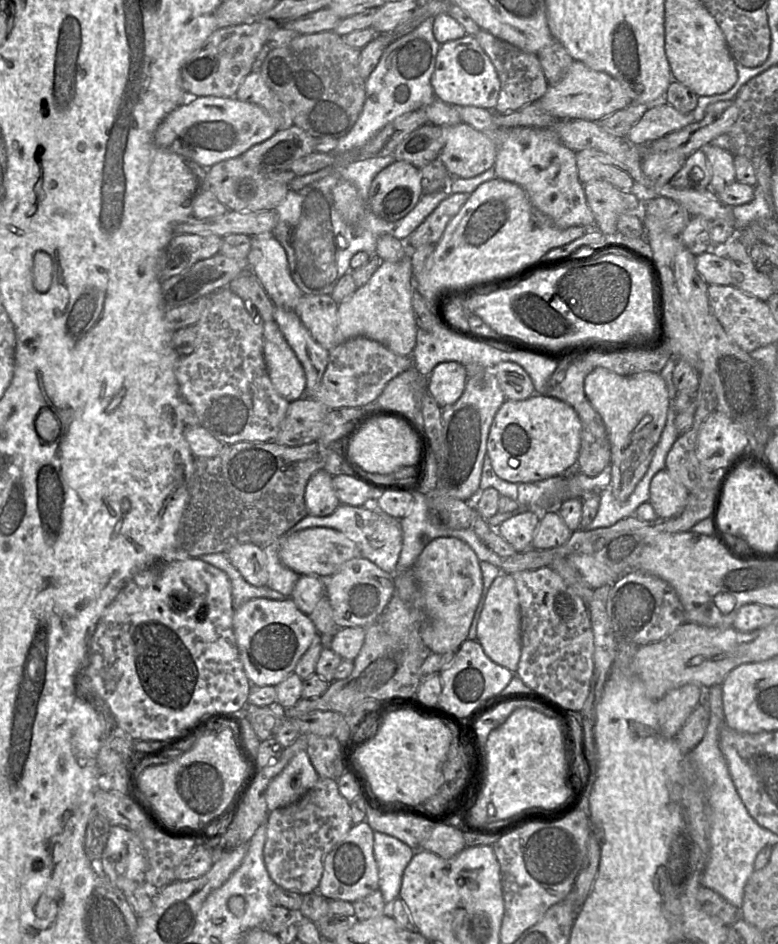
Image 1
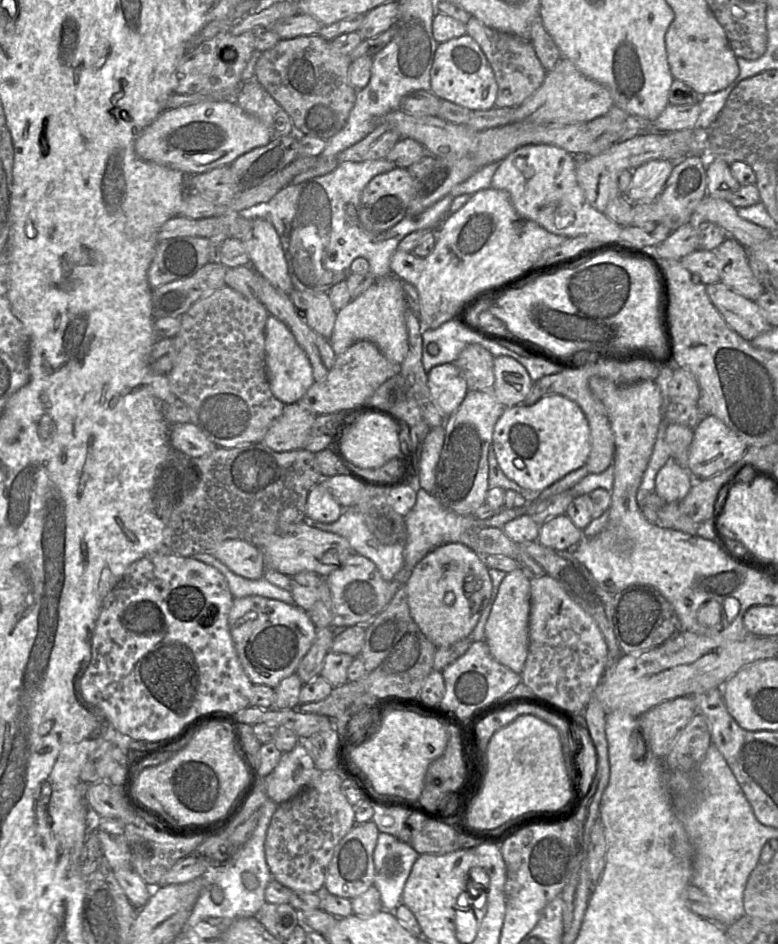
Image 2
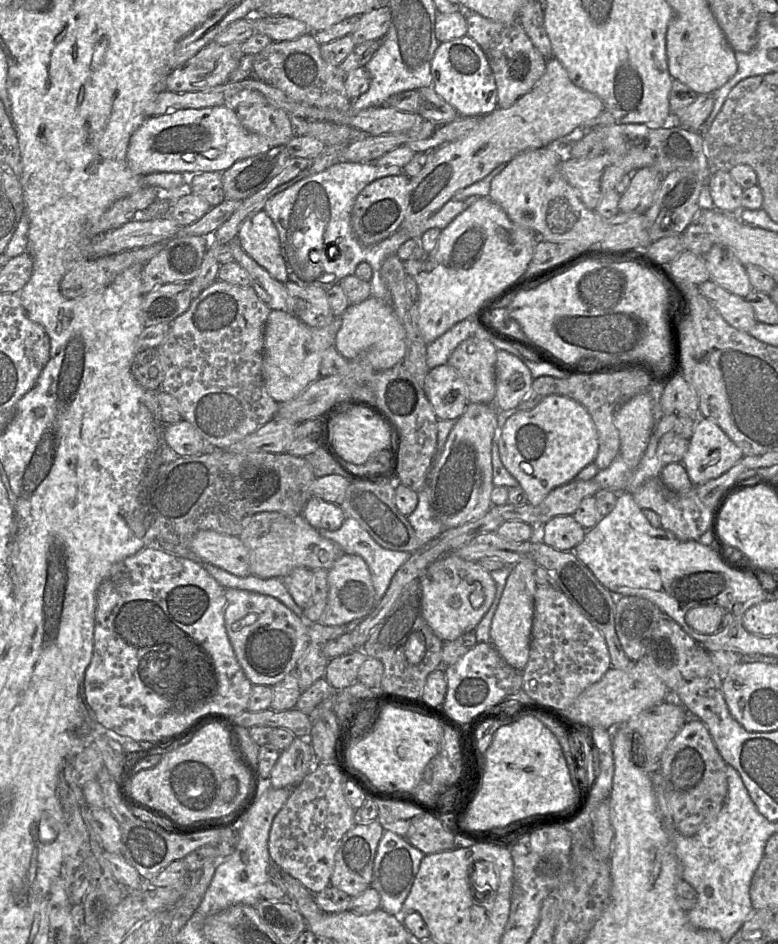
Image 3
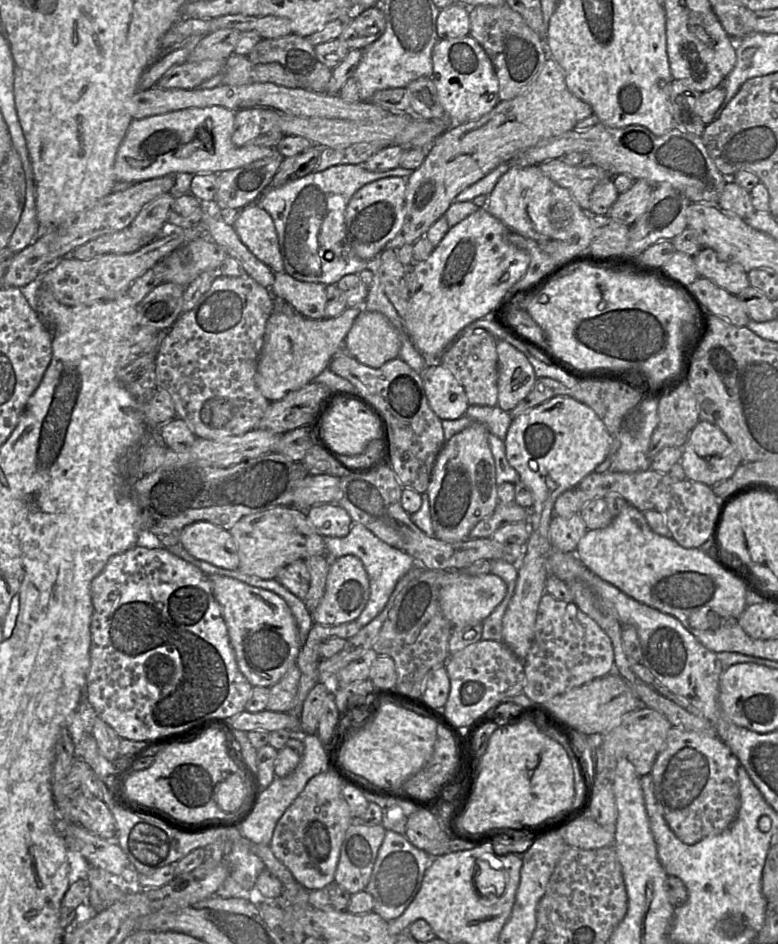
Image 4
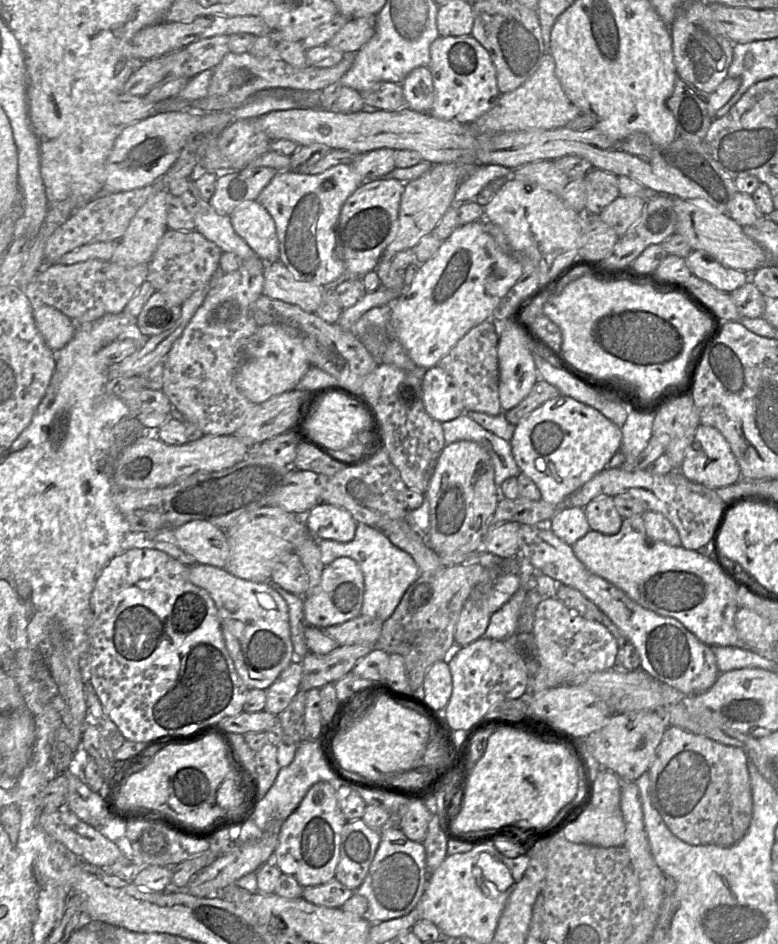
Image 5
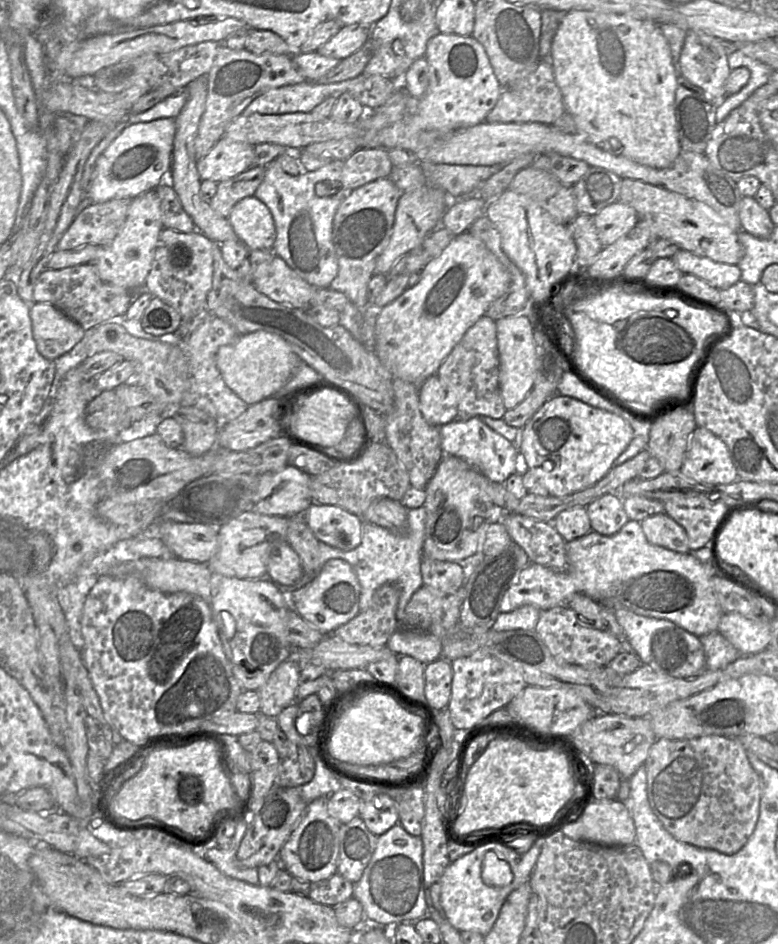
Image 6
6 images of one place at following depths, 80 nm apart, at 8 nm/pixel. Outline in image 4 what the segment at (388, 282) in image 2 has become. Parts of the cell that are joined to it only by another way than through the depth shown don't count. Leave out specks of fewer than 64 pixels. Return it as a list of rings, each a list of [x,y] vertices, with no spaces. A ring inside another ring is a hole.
[[[362,311],[349,330],[342,350],[362,365],[378,369],[398,358],[400,347],[398,333],[384,315]]]

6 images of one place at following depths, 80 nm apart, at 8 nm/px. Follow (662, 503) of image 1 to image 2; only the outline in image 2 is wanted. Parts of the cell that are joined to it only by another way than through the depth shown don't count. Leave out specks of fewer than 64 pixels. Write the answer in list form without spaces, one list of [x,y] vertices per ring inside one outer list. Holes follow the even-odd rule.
[[[669,460],[657,473],[655,492],[665,502],[678,502],[690,492],[694,478],[675,460]]]

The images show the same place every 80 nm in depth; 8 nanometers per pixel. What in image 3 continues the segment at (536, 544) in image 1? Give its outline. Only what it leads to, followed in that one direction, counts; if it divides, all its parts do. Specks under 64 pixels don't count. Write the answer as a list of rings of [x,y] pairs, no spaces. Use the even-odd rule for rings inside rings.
[[[572,515],[556,516],[543,525],[541,540],[544,544],[560,551],[573,551],[586,531]]]

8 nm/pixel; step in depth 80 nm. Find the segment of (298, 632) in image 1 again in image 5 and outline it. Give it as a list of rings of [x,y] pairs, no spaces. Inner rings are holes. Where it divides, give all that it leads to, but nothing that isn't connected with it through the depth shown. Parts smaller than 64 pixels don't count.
[[[197,563],[189,566],[188,577],[194,585],[206,590],[213,599],[218,610],[226,648],[243,682],[249,689],[268,689],[295,659],[290,636],[288,607],[285,600],[270,582],[256,583],[243,580],[233,576],[224,568]]]

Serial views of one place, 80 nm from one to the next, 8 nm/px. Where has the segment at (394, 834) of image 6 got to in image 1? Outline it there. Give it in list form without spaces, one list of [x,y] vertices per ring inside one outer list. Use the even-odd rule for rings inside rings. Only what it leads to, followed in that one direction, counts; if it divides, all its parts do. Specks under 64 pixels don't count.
[[[374,832],[373,853],[378,867],[379,890],[387,905],[399,898],[402,876],[415,850],[399,839]]]

